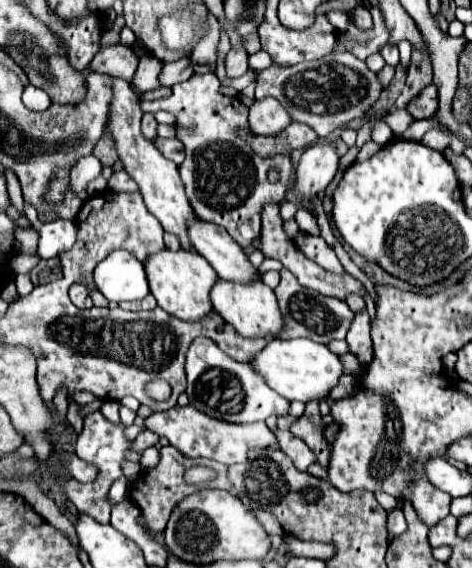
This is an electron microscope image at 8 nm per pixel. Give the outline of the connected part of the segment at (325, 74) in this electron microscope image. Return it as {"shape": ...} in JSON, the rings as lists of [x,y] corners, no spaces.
{"shape":[[[329,53],[327,57],[311,63],[297,63],[293,67],[269,67],[259,71],[255,99],[275,97],[295,117],[297,123],[307,123],[315,133],[325,139],[331,137],[339,125],[353,119],[363,119],[375,105],[383,91],[379,77],[351,53]]]}

